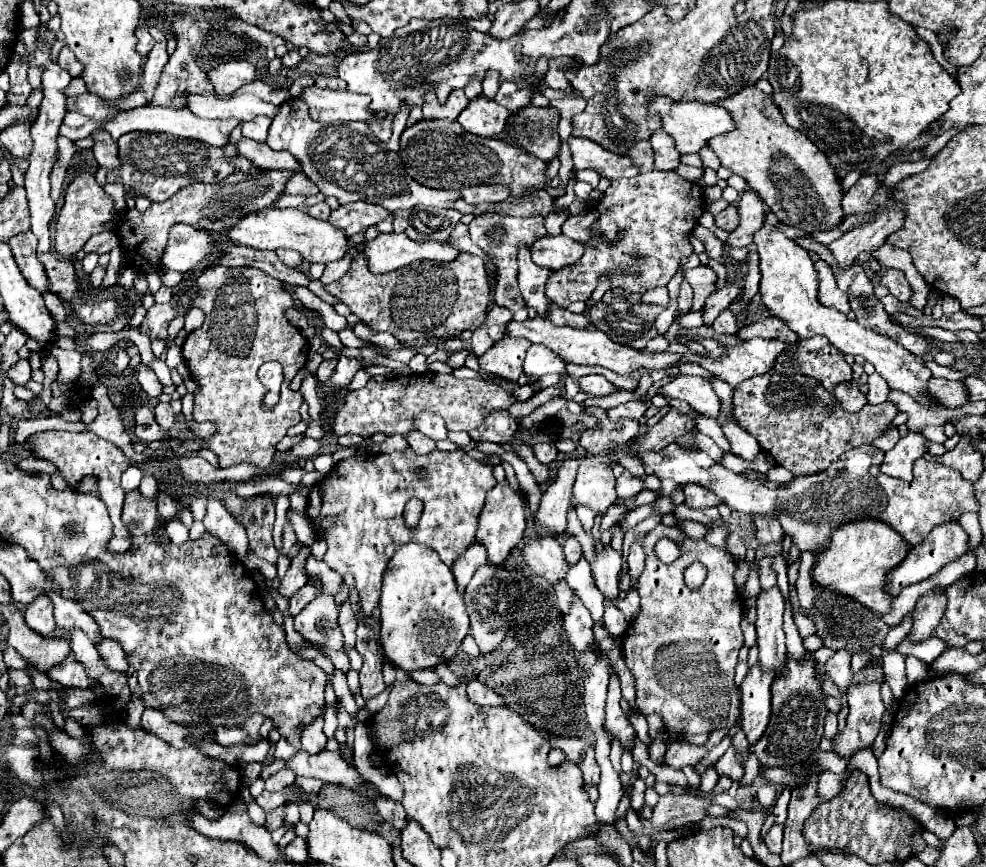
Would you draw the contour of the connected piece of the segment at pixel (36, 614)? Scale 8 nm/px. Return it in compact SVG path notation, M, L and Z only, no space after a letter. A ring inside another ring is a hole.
M38 596L28 608L26 608L26 624L38 632L40 636L50 636L56 630L54 616L52 616L52 600L48 596Z

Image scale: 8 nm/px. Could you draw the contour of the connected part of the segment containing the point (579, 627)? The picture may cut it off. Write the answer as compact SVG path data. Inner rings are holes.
M576 598L574 600L574 606L570 610L570 616L568 616L568 638L570 638L570 644L574 646L576 652L594 652L596 650L596 638L594 638L594 622L590 618L590 612L582 606L582 602Z

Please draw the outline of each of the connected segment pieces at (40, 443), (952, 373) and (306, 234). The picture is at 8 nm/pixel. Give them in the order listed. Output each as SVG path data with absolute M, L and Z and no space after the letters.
M84 430L84 432L40 432L40 434L30 436L28 442L24 444L24 448L30 450L36 458L50 460L60 470L60 474L68 480L72 490L76 490L80 486L84 476L98 478L100 500L106 504L106 508L110 512L110 518L112 518L112 524L114 524L114 534L108 542L108 552L124 554L124 552L130 550L132 534L126 528L126 524L122 522L122 504L124 504L126 492L120 486L120 476L130 466L130 460L122 454L122 450L116 444L106 442L106 440L98 438L94 432Z
M927 361L926 366L930 369L932 375L937 378L962 381L968 376L965 372L949 369L948 367L937 364L935 361Z
M270 208L264 212L252 212L252 216L246 216L234 228L226 230L224 236L230 238L234 244L244 244L244 246L250 246L256 250L292 248L292 250L298 250L304 260L322 262L322 264L344 258L352 248L350 238L346 236L346 232L342 228L336 228L330 222L312 218L310 214L306 214L302 210L294 210L294 208L288 208L288 210Z

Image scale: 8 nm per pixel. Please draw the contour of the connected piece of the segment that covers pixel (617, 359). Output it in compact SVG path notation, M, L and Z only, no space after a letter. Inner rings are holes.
M536 316L534 320L526 320L526 322L510 322L508 324L508 334L510 336L518 336L518 338L526 338L530 342L536 344L544 344L548 348L552 348L556 354L560 354L566 362L572 364L598 364L604 366L620 376L628 376L638 368L650 368L650 370L658 370L664 366L670 366L676 362L676 356L668 354L668 352L650 352L650 354L642 354L640 350L634 350L630 346L624 344L616 344L612 342L604 332L600 330L576 330L576 328L568 328L568 326L554 326L550 320Z

